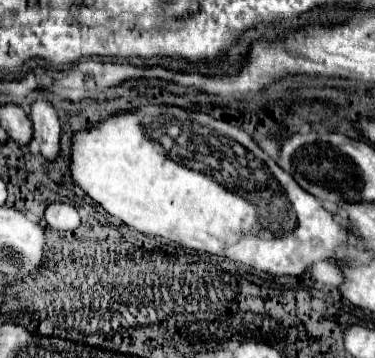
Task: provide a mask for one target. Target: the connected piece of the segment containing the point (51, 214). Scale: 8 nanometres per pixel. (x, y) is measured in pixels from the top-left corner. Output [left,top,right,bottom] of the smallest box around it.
[45,203,81,231]

